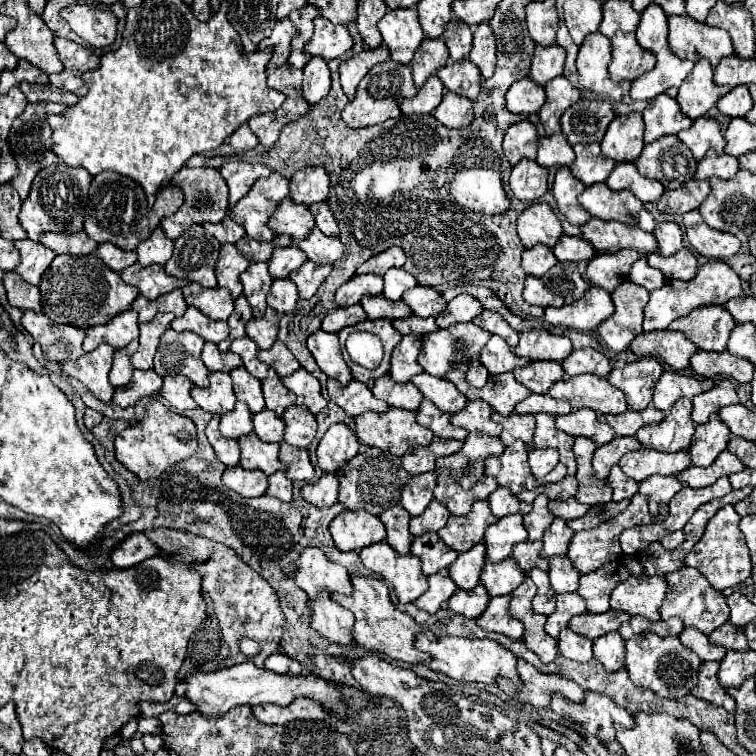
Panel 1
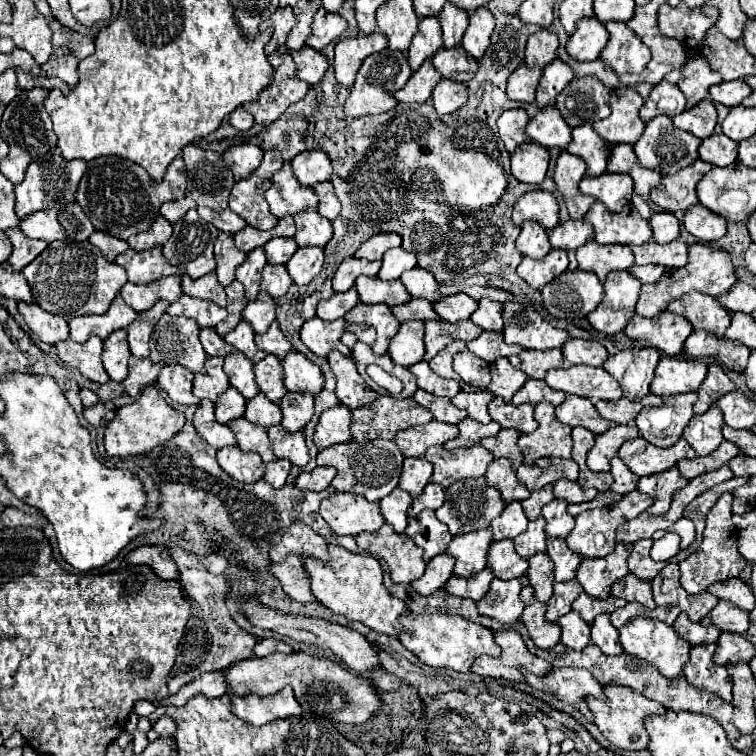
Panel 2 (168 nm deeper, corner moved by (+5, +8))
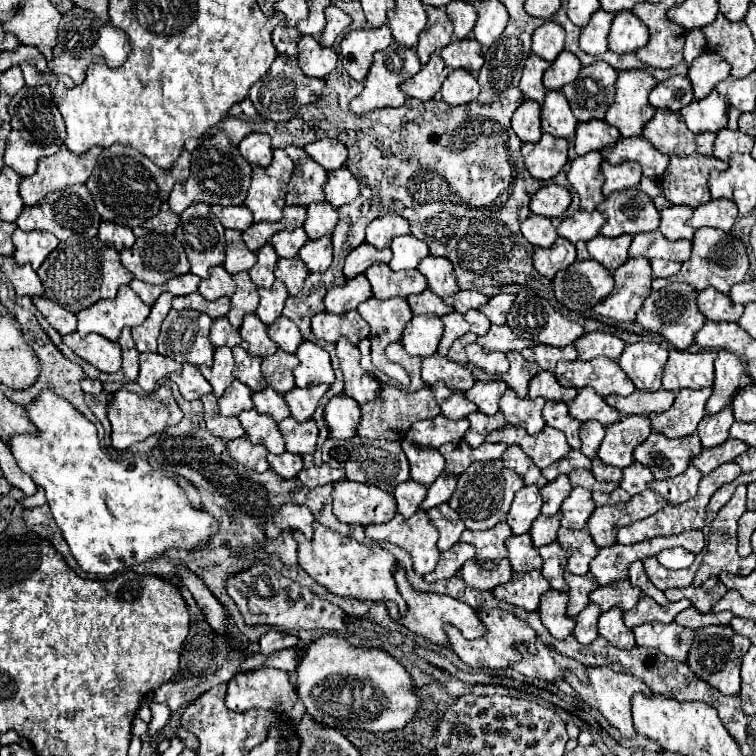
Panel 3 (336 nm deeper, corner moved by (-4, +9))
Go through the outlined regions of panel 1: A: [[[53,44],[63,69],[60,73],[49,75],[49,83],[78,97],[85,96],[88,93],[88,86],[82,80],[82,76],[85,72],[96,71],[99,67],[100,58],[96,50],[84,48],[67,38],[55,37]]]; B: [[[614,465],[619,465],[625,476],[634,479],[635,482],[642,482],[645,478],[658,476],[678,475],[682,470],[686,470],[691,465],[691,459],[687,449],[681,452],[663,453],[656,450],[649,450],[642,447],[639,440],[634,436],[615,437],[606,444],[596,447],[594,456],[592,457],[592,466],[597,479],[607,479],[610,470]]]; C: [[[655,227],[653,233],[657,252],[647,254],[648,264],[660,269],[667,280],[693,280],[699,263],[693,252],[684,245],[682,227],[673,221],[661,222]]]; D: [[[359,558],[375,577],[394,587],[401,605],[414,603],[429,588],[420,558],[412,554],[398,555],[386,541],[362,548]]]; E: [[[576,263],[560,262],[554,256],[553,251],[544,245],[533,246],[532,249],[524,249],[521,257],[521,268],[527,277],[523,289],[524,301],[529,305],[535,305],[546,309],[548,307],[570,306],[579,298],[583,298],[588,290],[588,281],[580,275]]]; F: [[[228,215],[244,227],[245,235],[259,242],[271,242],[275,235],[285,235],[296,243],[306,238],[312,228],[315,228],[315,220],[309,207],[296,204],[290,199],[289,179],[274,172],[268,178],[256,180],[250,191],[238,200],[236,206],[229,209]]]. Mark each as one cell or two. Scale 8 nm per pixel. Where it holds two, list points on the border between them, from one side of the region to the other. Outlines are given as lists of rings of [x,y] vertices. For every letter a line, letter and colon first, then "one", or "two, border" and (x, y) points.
A: one
B: two, border (643, 447), (626, 453), (617, 462), (618, 464)
C: two, border (684, 247), (667, 256), (656, 252)
D: one
E: two, border (558, 262), (539, 277), (527, 275)
F: two, border (288, 197), (285, 197), (279, 203), (275, 212), (267, 220), (266, 224), (274, 235)

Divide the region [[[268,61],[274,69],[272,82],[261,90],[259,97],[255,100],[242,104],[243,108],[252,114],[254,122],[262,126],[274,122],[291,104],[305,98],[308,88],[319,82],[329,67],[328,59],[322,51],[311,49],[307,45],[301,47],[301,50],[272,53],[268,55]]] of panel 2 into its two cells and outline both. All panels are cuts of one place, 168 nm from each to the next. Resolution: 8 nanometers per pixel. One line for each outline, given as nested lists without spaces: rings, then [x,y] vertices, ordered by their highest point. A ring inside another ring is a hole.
[[[307,45],[301,47],[301,50],[286,51],[295,63],[297,78],[310,86],[319,82],[328,70],[328,59],[322,51],[311,49]]]
[[[287,51],[268,55],[268,61],[274,69],[272,82],[255,100],[242,104],[252,114],[254,122],[262,126],[274,122],[291,104],[305,98],[310,87],[297,78],[295,63]]]

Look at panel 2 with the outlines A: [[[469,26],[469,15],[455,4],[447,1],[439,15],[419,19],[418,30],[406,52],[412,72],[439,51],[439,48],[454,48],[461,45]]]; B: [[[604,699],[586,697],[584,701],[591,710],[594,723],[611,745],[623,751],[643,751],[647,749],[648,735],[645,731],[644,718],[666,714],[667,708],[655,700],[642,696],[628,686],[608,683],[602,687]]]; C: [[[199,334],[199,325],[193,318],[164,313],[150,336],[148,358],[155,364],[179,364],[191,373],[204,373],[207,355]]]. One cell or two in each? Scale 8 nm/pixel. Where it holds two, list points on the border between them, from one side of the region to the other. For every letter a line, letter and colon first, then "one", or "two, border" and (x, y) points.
A: two, border (437, 17), (441, 28), (443, 46)
B: one
C: one

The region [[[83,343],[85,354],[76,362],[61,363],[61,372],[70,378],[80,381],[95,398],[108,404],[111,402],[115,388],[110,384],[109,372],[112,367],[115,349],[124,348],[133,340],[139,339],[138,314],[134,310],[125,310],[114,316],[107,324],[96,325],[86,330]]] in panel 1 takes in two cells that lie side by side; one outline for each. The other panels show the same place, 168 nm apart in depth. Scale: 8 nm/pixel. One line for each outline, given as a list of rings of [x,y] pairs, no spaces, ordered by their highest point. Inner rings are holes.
[[[131,309],[125,310],[111,318],[107,324],[87,328],[86,334],[83,343],[85,353],[96,350],[100,344],[109,344],[115,349],[124,348],[139,339],[138,314]]]
[[[100,344],[96,350],[85,353],[76,362],[61,363],[61,372],[80,381],[95,398],[108,404],[115,391],[109,381],[114,352],[115,348],[109,344]]]

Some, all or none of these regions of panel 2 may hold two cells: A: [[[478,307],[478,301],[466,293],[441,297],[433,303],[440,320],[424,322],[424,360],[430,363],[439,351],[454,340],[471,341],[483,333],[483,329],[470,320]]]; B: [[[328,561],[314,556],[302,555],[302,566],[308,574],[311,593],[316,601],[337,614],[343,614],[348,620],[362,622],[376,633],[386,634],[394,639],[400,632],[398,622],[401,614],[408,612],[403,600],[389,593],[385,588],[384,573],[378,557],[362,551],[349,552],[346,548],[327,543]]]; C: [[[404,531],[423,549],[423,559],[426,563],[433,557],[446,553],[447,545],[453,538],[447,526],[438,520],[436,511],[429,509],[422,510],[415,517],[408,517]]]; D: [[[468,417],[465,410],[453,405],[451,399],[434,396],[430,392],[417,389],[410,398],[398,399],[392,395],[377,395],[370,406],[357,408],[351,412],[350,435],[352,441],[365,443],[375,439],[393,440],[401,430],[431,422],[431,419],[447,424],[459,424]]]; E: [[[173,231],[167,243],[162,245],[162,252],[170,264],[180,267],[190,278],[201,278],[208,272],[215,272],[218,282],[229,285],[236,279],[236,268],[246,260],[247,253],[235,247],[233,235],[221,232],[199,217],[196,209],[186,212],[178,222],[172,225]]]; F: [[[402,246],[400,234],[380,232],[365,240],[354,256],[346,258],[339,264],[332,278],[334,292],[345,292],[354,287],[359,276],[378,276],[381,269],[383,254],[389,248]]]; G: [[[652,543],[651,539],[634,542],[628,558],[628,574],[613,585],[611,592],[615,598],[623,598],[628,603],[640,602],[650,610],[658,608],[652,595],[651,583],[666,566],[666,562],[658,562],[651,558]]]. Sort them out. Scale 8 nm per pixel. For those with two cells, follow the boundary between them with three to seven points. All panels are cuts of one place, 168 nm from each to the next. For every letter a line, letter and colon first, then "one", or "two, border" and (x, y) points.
A: two, border (440, 319), (452, 322), (460, 319), (469, 319)
B: one
C: one
D: two, border (411, 397), (427, 409), (434, 418)
E: two, border (220, 231), (216, 235), (213, 244), (214, 271)
F: two, border (353, 257), (367, 259), (381, 260)
G: two, border (628, 573), (634, 574), (640, 580), (651, 581)

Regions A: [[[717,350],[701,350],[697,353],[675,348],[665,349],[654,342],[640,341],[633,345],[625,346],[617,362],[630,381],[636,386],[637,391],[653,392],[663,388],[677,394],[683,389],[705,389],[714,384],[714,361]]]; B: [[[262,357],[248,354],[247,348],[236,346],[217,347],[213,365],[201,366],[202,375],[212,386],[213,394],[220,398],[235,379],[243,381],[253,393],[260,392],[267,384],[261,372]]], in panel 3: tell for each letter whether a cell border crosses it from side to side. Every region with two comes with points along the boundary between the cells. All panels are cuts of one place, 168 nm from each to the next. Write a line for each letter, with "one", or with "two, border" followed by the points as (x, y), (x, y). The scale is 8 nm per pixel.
A: two, border (670, 349), (662, 369), (660, 379), (662, 387)
B: two, border (231, 348), (234, 360), (231, 371), (235, 378)

